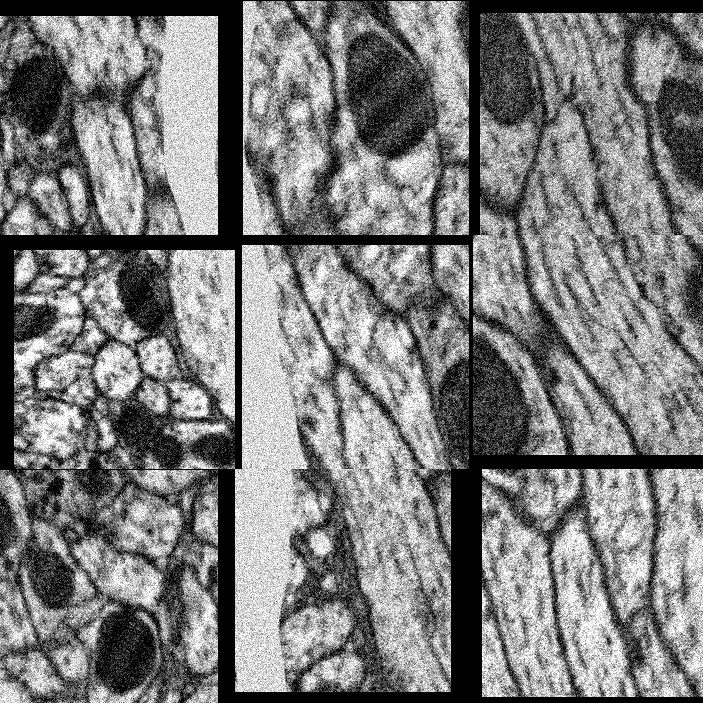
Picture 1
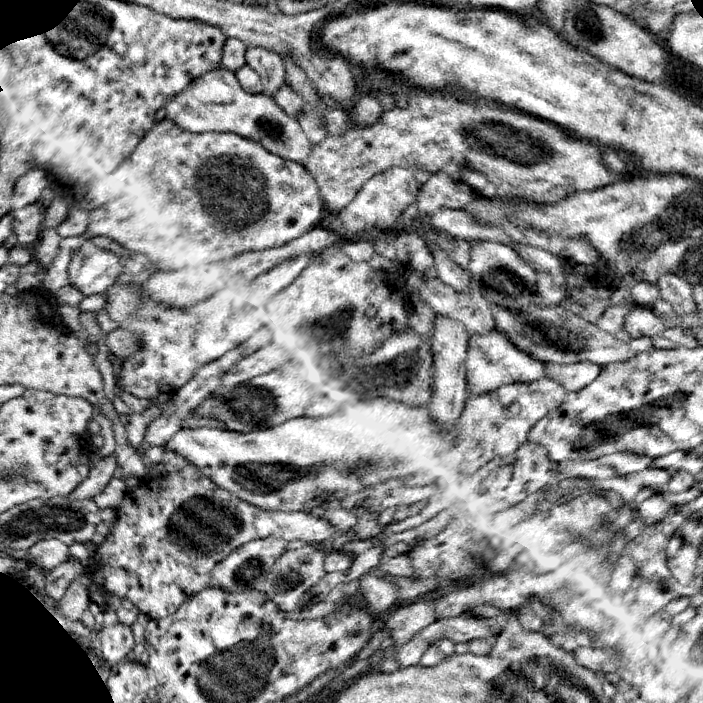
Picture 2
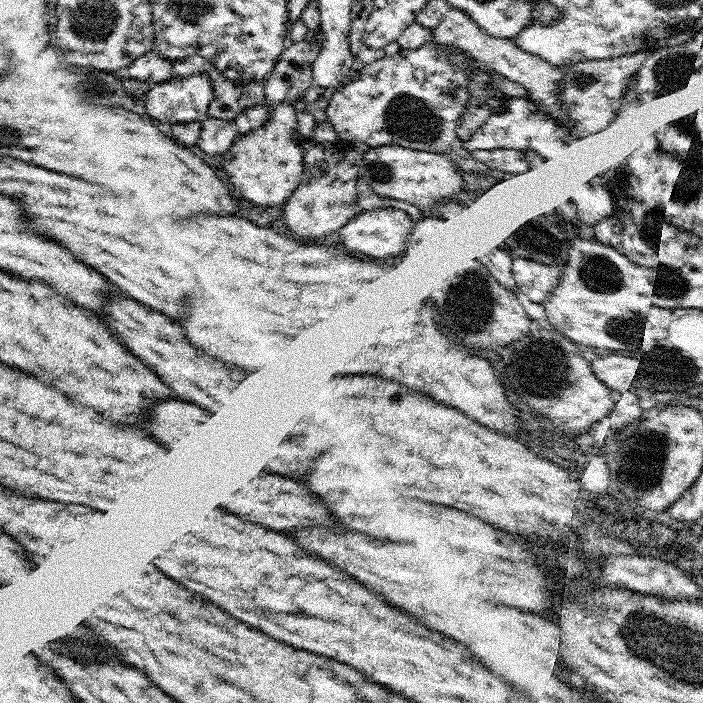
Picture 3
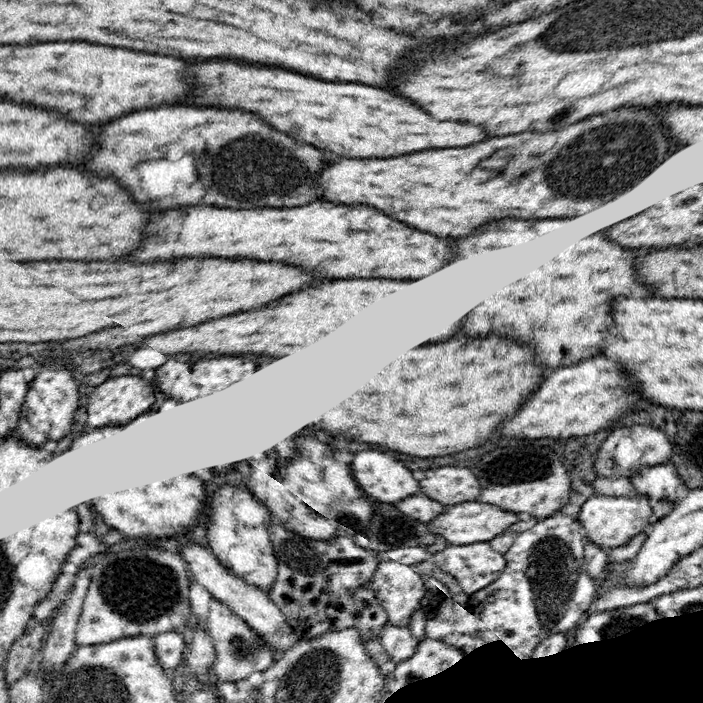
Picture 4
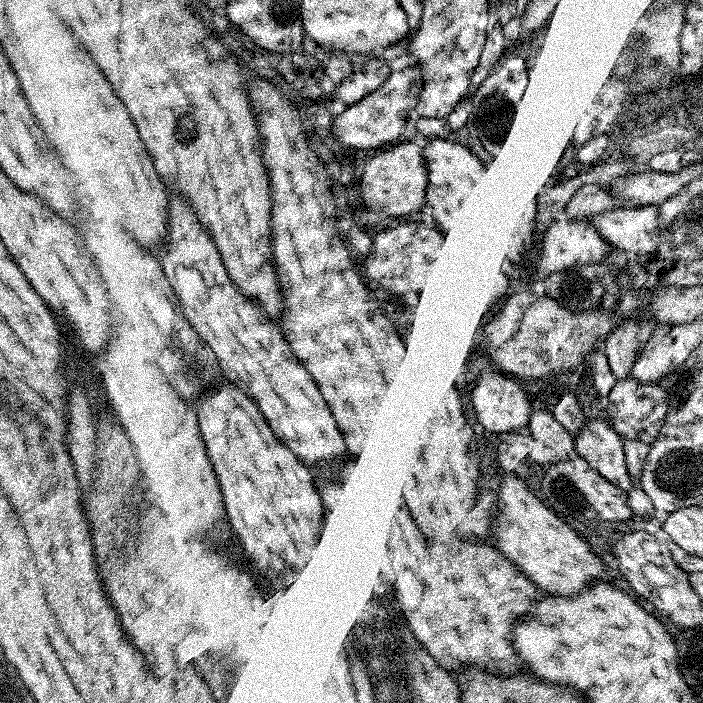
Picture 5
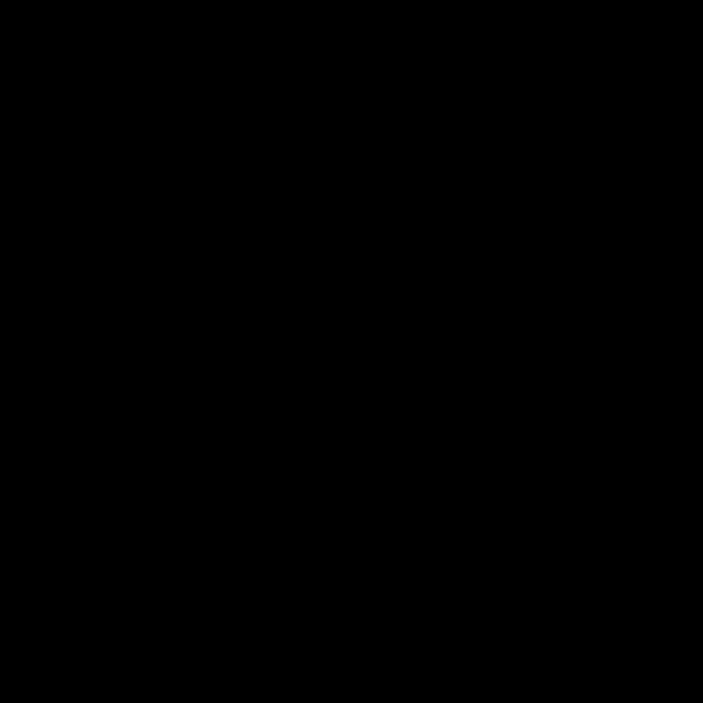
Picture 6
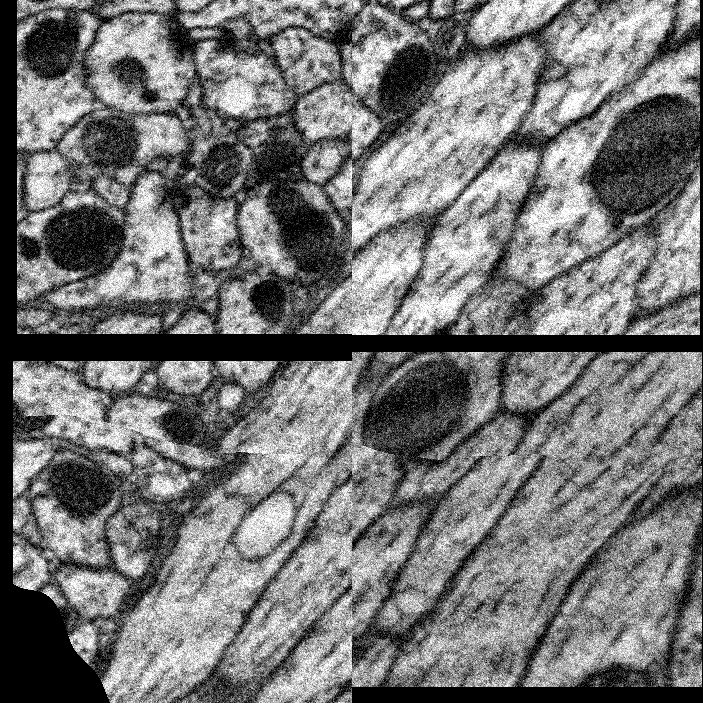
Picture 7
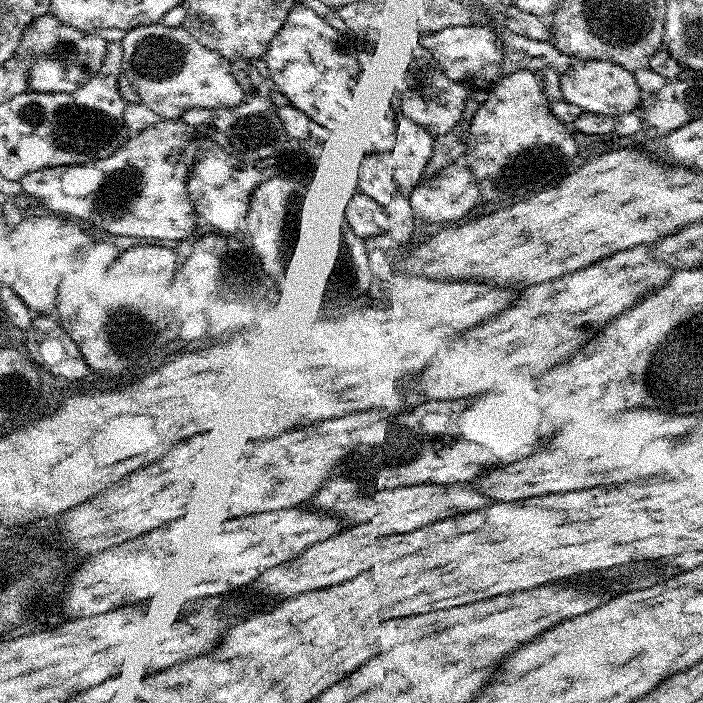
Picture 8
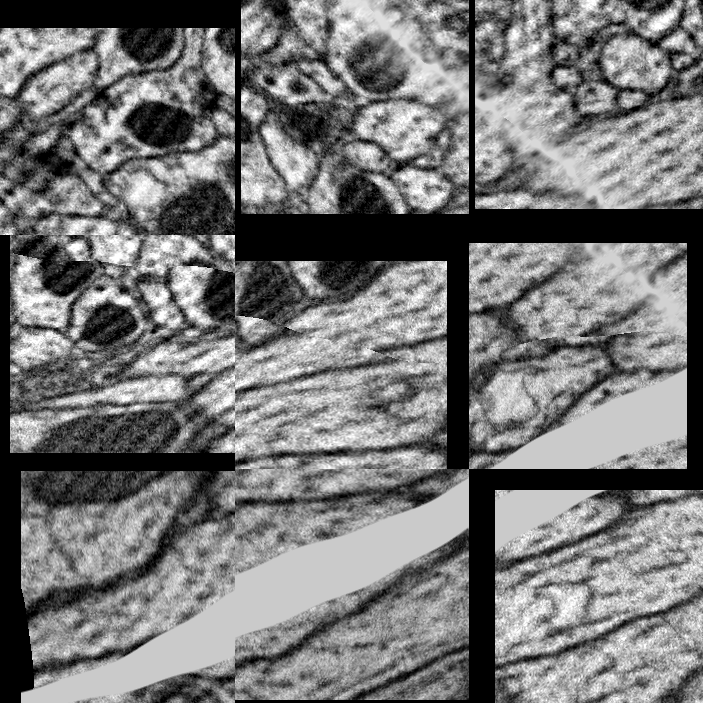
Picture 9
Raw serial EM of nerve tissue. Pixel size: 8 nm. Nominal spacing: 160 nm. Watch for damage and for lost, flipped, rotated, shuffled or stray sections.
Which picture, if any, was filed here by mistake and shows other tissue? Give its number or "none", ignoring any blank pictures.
2

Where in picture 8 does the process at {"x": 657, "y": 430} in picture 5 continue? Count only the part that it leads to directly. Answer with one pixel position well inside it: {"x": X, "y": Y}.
{"x": 432, "y": 100}

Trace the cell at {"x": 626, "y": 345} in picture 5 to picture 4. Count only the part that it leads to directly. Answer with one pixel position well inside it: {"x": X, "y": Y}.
{"x": 324, "y": 587}

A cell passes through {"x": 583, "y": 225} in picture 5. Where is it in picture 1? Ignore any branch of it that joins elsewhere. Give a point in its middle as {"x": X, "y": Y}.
{"x": 150, "y": 524}

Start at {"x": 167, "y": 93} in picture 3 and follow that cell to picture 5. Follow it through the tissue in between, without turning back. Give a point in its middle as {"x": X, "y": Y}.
{"x": 696, "y": 529}

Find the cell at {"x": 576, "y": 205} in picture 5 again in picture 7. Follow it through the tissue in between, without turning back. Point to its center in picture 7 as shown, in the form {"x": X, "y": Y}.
{"x": 120, "y": 144}

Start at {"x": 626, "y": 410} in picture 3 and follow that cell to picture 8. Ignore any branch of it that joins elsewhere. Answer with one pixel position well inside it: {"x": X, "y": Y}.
{"x": 144, "y": 273}

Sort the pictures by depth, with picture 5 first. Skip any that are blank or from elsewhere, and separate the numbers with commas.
5, 4, 1, 7, 8, 9, 3

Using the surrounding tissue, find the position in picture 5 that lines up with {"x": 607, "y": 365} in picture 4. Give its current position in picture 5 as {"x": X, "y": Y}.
{"x": 587, "y": 611}

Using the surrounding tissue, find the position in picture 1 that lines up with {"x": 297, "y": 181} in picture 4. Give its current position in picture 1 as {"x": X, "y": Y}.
{"x": 462, "y": 399}

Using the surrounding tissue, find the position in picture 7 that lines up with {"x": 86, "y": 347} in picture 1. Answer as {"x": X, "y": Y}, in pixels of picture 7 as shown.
{"x": 341, "y": 54}

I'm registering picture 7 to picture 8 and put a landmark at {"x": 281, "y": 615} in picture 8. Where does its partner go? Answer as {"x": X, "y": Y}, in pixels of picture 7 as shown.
{"x": 463, "y": 581}

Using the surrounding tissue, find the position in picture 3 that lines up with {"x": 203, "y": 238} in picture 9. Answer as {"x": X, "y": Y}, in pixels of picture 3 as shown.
{"x": 652, "y": 403}

